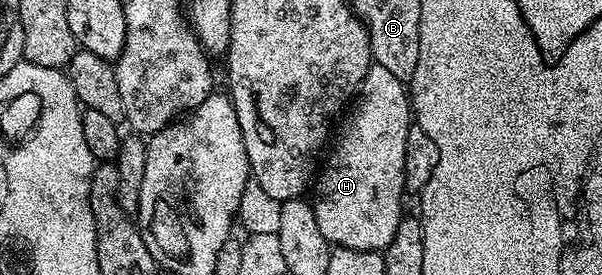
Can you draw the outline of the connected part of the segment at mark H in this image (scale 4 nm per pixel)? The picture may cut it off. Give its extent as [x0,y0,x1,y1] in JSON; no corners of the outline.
[314,62,414,252]

